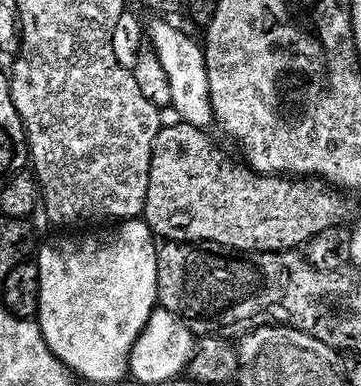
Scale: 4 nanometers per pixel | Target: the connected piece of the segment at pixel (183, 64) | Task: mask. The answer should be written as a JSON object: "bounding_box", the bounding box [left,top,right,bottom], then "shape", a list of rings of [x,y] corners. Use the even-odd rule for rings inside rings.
{"bounding_box":[145,18,213,128],"shape":[[[163,18],[146,19],[145,38],[150,49],[154,50],[157,60],[161,60],[161,68],[165,68],[165,76],[169,80],[171,106],[178,117],[191,126],[207,128],[212,125],[213,111],[211,93],[209,92],[208,70],[203,59],[203,46],[195,43],[183,30],[178,30],[171,22]]]}

